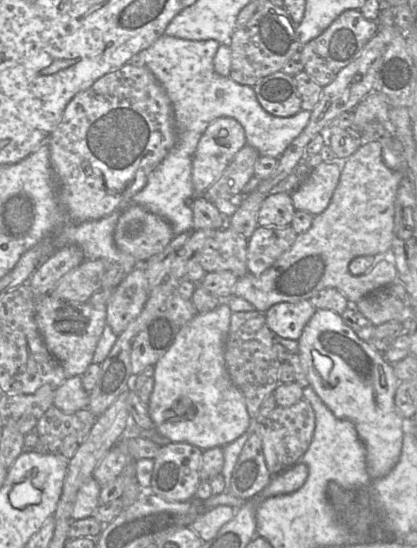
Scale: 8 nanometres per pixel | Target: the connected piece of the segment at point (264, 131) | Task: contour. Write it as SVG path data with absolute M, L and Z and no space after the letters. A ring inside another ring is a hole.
M163 35L151 46L140 51L130 62L149 69L163 87L171 104L176 138L173 148L150 174L145 186L132 197L130 202L165 218L171 224L174 235L194 230L191 201L197 197L192 182L193 155L199 139L214 120L221 117L236 119L244 128L246 145L255 148L260 156L279 158L291 142L305 129L311 117L311 112L304 110L290 117L271 115L258 102L253 87L238 84L229 76L223 77L217 74L214 70L213 61L219 46L220 43L213 39L187 40Z

